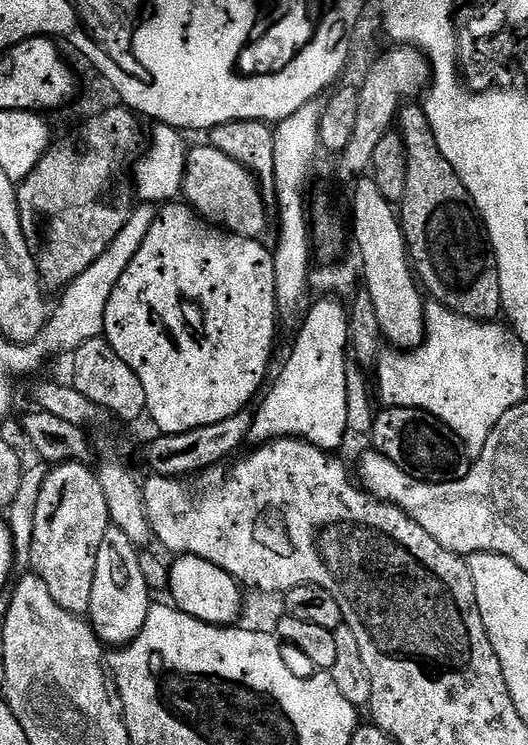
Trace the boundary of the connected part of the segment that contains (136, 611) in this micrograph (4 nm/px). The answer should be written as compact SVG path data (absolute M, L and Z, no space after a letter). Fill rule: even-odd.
M109 527L98 554L90 623L105 645L127 645L142 630L150 611L148 579L140 565L141 553L122 529Z

